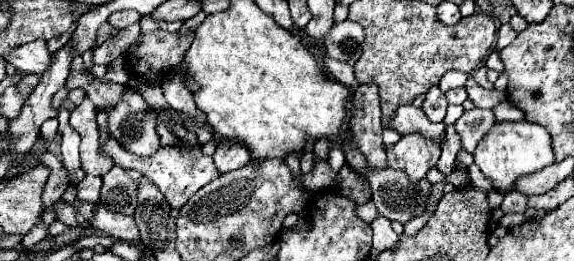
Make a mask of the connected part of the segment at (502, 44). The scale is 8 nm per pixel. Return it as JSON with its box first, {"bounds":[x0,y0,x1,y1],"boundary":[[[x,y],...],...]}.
{"bounds":[496,24,517,51],"boundary":[[[502,24],[500,29],[497,31],[496,49],[501,51],[514,41],[514,37],[517,37],[517,32],[512,31],[510,24]]]}

